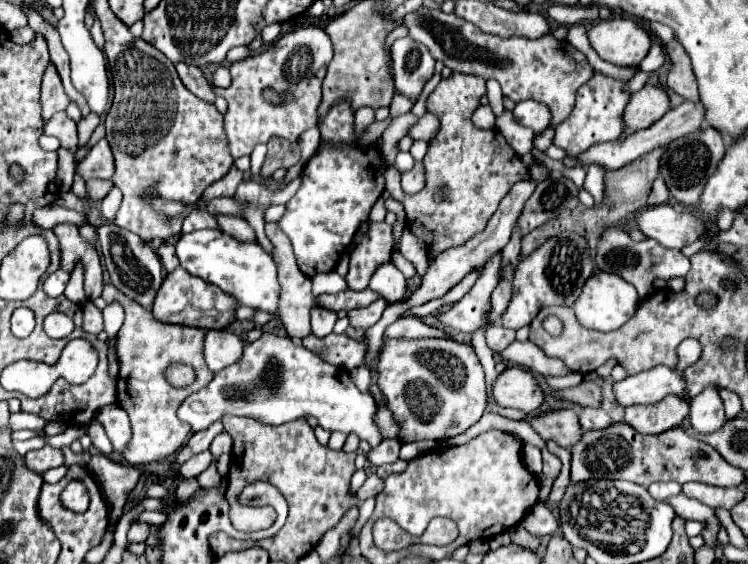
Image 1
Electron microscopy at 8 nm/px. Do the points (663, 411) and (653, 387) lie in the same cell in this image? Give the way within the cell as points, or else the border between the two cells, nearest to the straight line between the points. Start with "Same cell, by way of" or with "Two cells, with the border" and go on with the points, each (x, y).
Two cells, with the border (625, 407), (654, 405), (669, 395), (679, 396), (682, 400), (689, 401)

